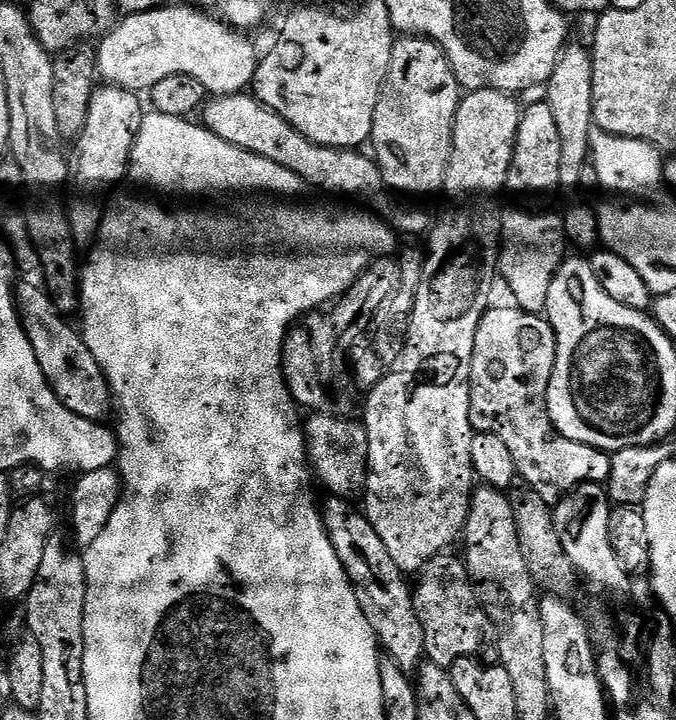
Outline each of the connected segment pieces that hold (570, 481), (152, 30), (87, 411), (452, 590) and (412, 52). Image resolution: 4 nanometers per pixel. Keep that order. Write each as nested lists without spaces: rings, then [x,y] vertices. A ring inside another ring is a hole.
[[[489,307],[478,334],[474,334],[474,358],[470,366],[470,422],[473,433],[485,432],[502,438],[514,457],[517,477],[532,488],[549,506],[554,506],[579,484],[604,484],[610,474],[610,455],[601,448],[566,438],[550,422],[546,394],[556,361],[556,335],[543,315],[523,312],[521,308]]]
[[[173,2],[165,8],[125,15],[96,48],[99,79],[105,85],[144,94],[170,74],[190,74],[202,82],[208,94],[225,96],[245,91],[260,64],[258,51],[243,31],[197,8]]]
[[[17,283],[14,295],[26,338],[30,338],[30,347],[34,350],[34,358],[38,358],[38,366],[42,366],[46,382],[66,410],[87,420],[107,421],[111,412],[113,415],[114,401],[102,366],[98,366],[94,354],[90,354],[83,335],[64,321],[67,319],[56,309],[47,291],[39,283],[36,284]]]
[[[452,554],[430,558],[430,562],[426,562],[426,566],[420,569],[420,581],[414,584],[412,601],[418,622],[422,622],[427,663],[450,670],[458,658],[475,657],[476,651],[487,640],[489,643],[494,629],[486,610],[480,605],[476,585],[468,576],[468,567],[459,555],[448,555]]]
[[[401,35],[392,48],[390,70],[380,87],[370,141],[389,189],[397,188],[408,196],[428,196],[443,189],[461,99],[460,83],[442,49],[427,36]]]

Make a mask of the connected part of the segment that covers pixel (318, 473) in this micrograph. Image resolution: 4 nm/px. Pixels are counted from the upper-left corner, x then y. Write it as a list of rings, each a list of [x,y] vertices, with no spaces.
[[[312,414],[304,424],[304,441],[308,444],[308,459],[315,479],[319,483],[321,480],[331,495],[341,498],[363,497],[368,486],[368,435],[363,423],[352,419]]]

